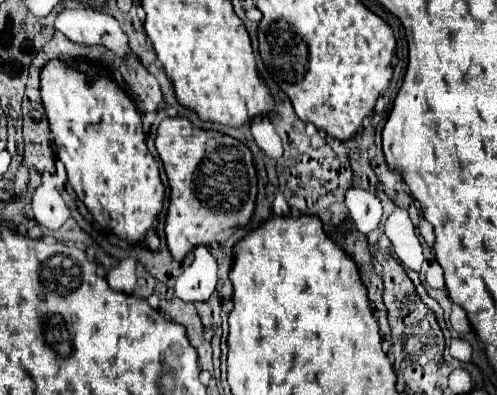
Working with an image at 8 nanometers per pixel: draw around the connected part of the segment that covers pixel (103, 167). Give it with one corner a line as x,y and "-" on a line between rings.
51,60
47,66
45,66
45,72
41,72
41,98
43,98
43,106
45,106
45,112
47,112
47,118
49,118
49,128
53,132
53,138
55,138
55,146
57,146
57,158
65,164
67,168
67,182
69,186
73,188
77,200
81,200
87,210
91,212
91,216
107,230
111,230
117,238
125,240
127,244
135,244
135,242
141,242
145,240
149,228
153,226
155,218
159,216
161,208
163,208
163,198
165,198
165,186
159,178
159,168
157,168
157,162
155,158
151,156
149,148
145,146
145,132
143,132
143,126
141,126
141,114
137,112
133,100
129,98
129,94
111,78
99,78
97,82
89,82
79,70
75,68
69,68
65,62
57,62
57,60

